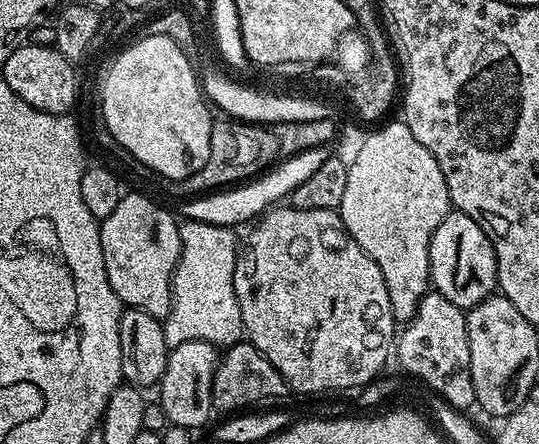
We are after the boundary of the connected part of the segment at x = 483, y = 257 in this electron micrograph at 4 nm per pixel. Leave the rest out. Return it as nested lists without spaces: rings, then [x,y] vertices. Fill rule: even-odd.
[[[452,209],[448,216],[434,229],[434,237],[428,250],[428,273],[430,283],[435,290],[446,297],[446,301],[454,301],[461,309],[477,307],[482,300],[497,290],[496,254],[492,243],[482,233],[480,226],[466,213]]]

